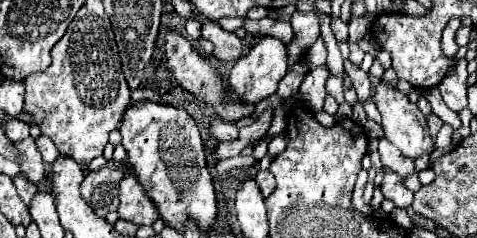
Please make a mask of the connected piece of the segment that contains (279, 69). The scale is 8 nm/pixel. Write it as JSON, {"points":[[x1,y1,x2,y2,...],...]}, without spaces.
{"points":[[263,37,245,57,235,61,235,65,229,73,229,79,227,79,227,87,235,95,239,95,243,105,257,105,259,101,263,101,265,97,269,97,277,91,277,85,285,77,285,73,287,73,285,43,275,37]]}

